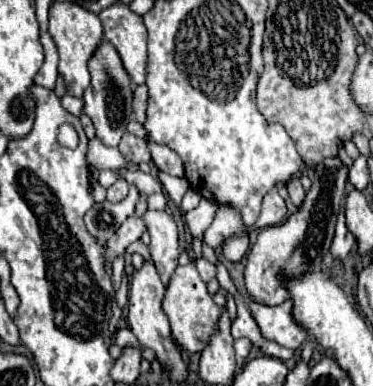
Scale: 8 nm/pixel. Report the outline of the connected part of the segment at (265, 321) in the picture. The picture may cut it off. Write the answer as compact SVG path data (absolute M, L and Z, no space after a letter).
M285 299L285 303L277 307L265 307L263 303L251 301L249 309L267 339L289 349L299 349L307 341L309 333L291 315L293 299Z

